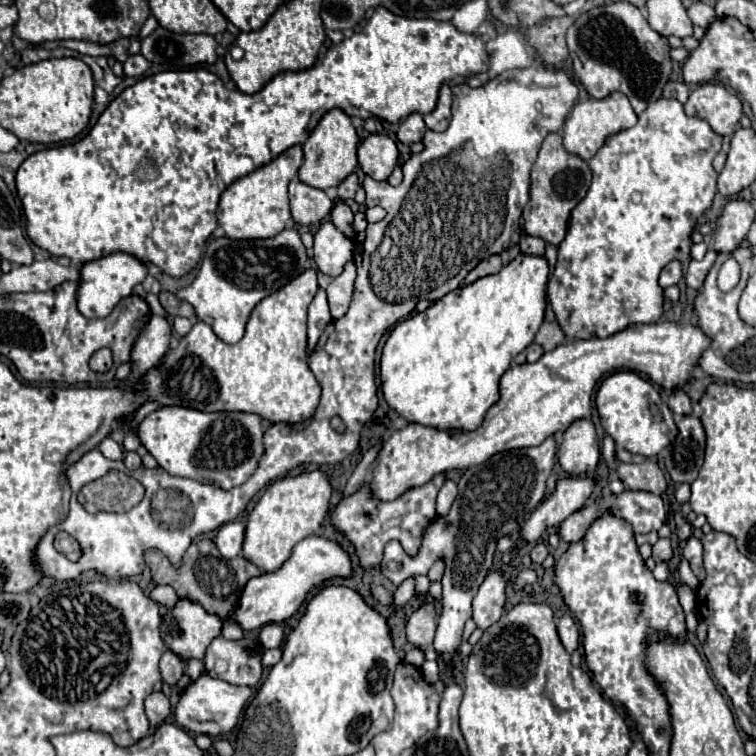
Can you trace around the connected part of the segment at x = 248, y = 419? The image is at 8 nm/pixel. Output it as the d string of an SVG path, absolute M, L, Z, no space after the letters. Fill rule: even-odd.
M160 407L138 425L136 435L166 473L174 477L192 477L202 483L220 485L222 489L242 485L258 467L258 459L264 451L260 417L252 413L202 413L186 407Z

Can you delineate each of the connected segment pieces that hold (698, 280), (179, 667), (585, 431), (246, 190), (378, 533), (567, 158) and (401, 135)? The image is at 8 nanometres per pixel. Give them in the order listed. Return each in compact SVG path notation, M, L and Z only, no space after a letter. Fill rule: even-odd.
M708 249L706 255L704 255L704 259L700 259L700 261L692 259L692 261L690 261L690 265L688 265L688 269L686 269L686 275L684 275L686 285L688 285L690 289L696 289L696 291L698 291L698 289L702 287L704 277L706 277L706 273L710 271L710 267L712 267L716 255L718 255L718 253L716 253L714 249Z
M166 651L162 655L162 659L160 659L160 675L162 675L162 681L168 683L168 685L176 685L178 679L182 677L182 673L184 673L184 665L186 663L178 655L174 655L172 651Z
M576 419L566 431L558 449L558 463L568 475L584 475L596 469L600 447L590 419Z
M294 145L268 165L234 181L220 197L217 222L228 239L270 239L286 229L290 221L288 183L302 165L302 147Z
M438 473L434 479L430 479L422 487L412 487L394 501L374 499L374 493L370 491L370 485L366 483L356 493L338 501L338 505L330 513L330 523L352 543L364 571L380 567L384 545L390 539L398 539L404 551L410 557L414 557L418 553L418 547L422 543L422 535L428 523L438 517L434 505L436 505L436 493L444 485L444 481L446 481L446 475Z
M550 133L542 149L538 153L538 159L532 167L532 185L530 185L530 203L524 207L522 219L524 219L524 231L534 237L542 237L546 243L558 245L566 235L566 225L570 211L584 199L588 187L590 187L592 171L590 165L564 149L562 135Z
M412 113L402 121L400 129L396 131L396 137L398 137L398 141L410 145L410 143L420 141L424 137L424 131L426 131L426 125L422 121L422 115L420 113Z

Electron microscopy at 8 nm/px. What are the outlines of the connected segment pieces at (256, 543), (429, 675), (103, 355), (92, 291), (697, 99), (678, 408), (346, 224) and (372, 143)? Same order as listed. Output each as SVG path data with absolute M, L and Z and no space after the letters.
M320 469L300 473L296 477L282 477L270 483L248 515L242 555L256 563L262 571L276 571L290 557L292 547L298 541L320 529L322 521L328 515L330 493L330 477Z
M424 661L424 665L422 665L422 673L424 673L424 679L426 679L426 681L436 683L436 681L438 681L438 675L440 675L438 663L436 663L436 661Z
M102 349L102 351L96 351L92 357L90 357L90 369L96 371L96 373L106 373L108 369L112 367L112 355L110 355L110 349Z
M128 253L104 255L100 259L84 263L78 271L82 271L82 275L78 279L76 305L78 305L78 311L82 315L86 315L88 319L110 315L110 311L116 307L116 303L122 297L128 297L132 293L132 287L146 277L146 265Z
M702 83L690 91L684 103L688 115L698 115L710 123L718 135L732 135L742 115L740 99L720 83Z
M682 389L672 391L672 395L668 399L668 407L675 415L692 415L692 401Z
M336 199L334 201L334 207L330 211L330 219L332 223L346 235L346 237L352 237L352 211L346 203L342 203L342 199Z
M368 135L358 145L358 165L374 181L388 179L396 163L398 149L388 135Z

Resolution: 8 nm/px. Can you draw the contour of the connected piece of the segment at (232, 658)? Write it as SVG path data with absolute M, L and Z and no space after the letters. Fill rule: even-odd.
M216 637L204 657L206 673L216 677L214 665L216 661L226 663L226 671L220 679L232 683L232 685L248 685L254 687L262 677L262 665L260 657L264 653L264 647L258 639L244 637L240 641L228 641L224 637Z

